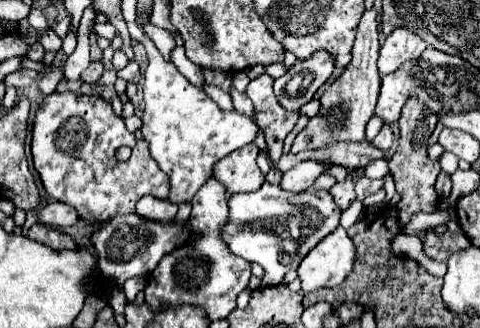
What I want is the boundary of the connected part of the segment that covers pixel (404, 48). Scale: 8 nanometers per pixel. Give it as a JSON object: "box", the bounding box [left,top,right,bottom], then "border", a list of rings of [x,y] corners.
{"box":[377,27,427,75],"border":[[[403,27],[393,29],[393,33],[385,39],[379,51],[379,63],[377,63],[379,73],[387,75],[397,71],[401,63],[421,57],[425,49],[427,49],[427,43],[419,35],[413,35],[411,31],[405,31]]]}

